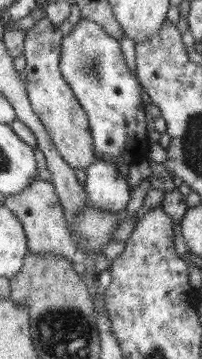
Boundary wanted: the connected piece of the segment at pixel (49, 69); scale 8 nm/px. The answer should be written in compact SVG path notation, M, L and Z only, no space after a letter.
M49 18L40 19L33 28L25 32L22 53L26 61L25 87L33 112L43 123L57 152L73 170L83 169L85 171L97 160L94 156L93 139L87 115L60 70L63 36L63 32Z

